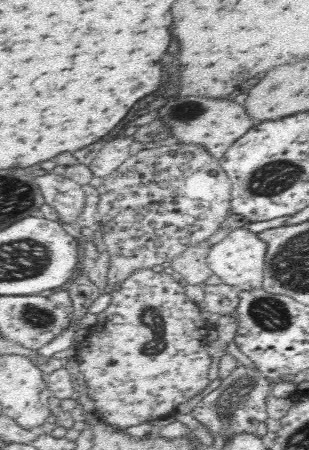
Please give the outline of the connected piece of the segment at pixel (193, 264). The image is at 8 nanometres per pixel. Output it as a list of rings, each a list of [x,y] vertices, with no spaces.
[[[206,240],[188,246],[184,252],[172,258],[171,271],[178,272],[187,284],[203,285],[205,280],[214,274],[206,262],[211,246]]]

